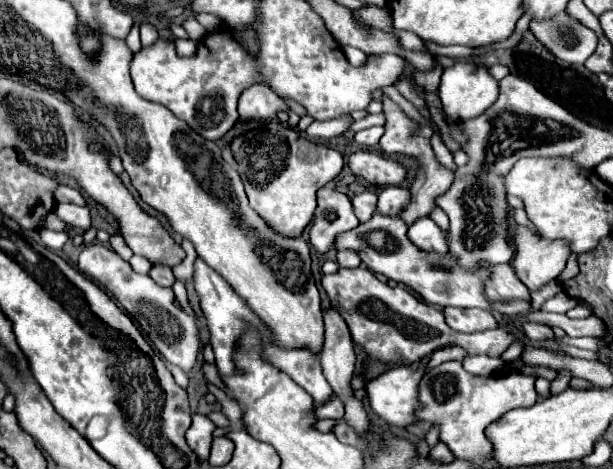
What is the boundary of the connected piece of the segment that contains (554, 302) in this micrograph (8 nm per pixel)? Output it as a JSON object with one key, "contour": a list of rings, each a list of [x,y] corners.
{"contour":[[[564,291],[559,292],[554,297],[548,299],[543,304],[541,310],[558,314],[566,314],[568,310],[577,305],[577,300],[568,296]]]}

